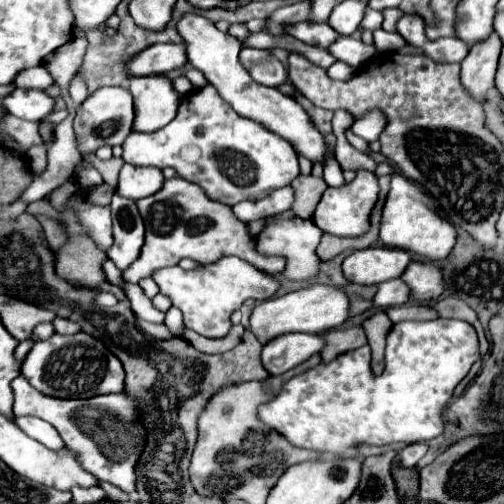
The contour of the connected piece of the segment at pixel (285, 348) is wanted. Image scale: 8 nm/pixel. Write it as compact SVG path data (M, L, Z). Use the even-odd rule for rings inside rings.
M287 333L263 347L261 363L269 371L269 375L281 375L307 361L313 353L319 353L323 345L325 339L321 335Z

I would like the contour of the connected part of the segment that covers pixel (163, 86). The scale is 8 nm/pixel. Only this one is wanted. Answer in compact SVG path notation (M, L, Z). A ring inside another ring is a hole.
M133 77L131 95L135 103L135 133L151 133L165 127L177 113L179 93L167 77Z

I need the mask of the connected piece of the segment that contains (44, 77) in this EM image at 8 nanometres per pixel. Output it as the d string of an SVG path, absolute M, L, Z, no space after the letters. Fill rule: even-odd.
M37 65L33 69L25 69L15 79L15 85L25 87L25 89L47 89L51 83L53 83L53 79L43 65Z

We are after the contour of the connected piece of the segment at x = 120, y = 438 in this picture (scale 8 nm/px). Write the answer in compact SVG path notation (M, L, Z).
M21 375L13 379L11 387L15 393L15 417L31 415L51 423L69 451L77 455L81 467L85 467L97 479L117 485L129 495L135 493L135 463L145 443L145 431L141 425L137 429L137 411L133 399L129 399L125 393L99 395L91 399L55 399L33 389Z

